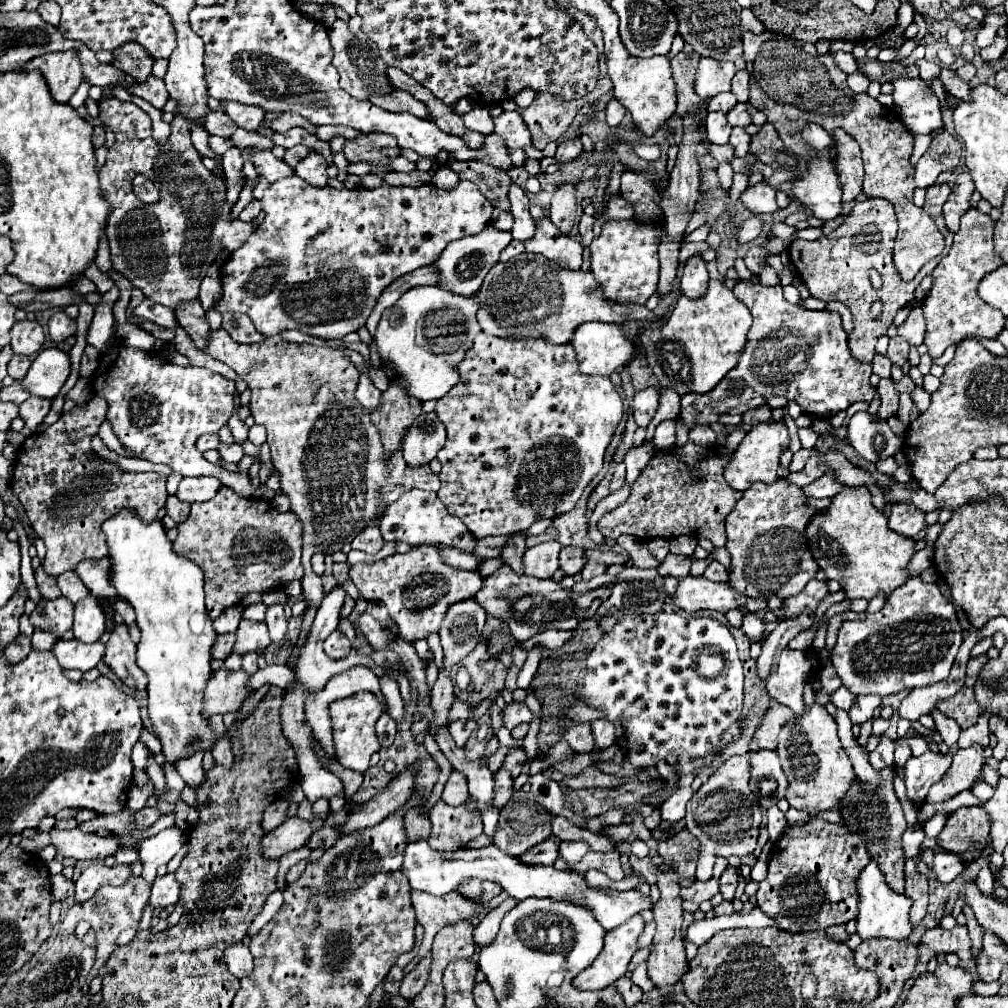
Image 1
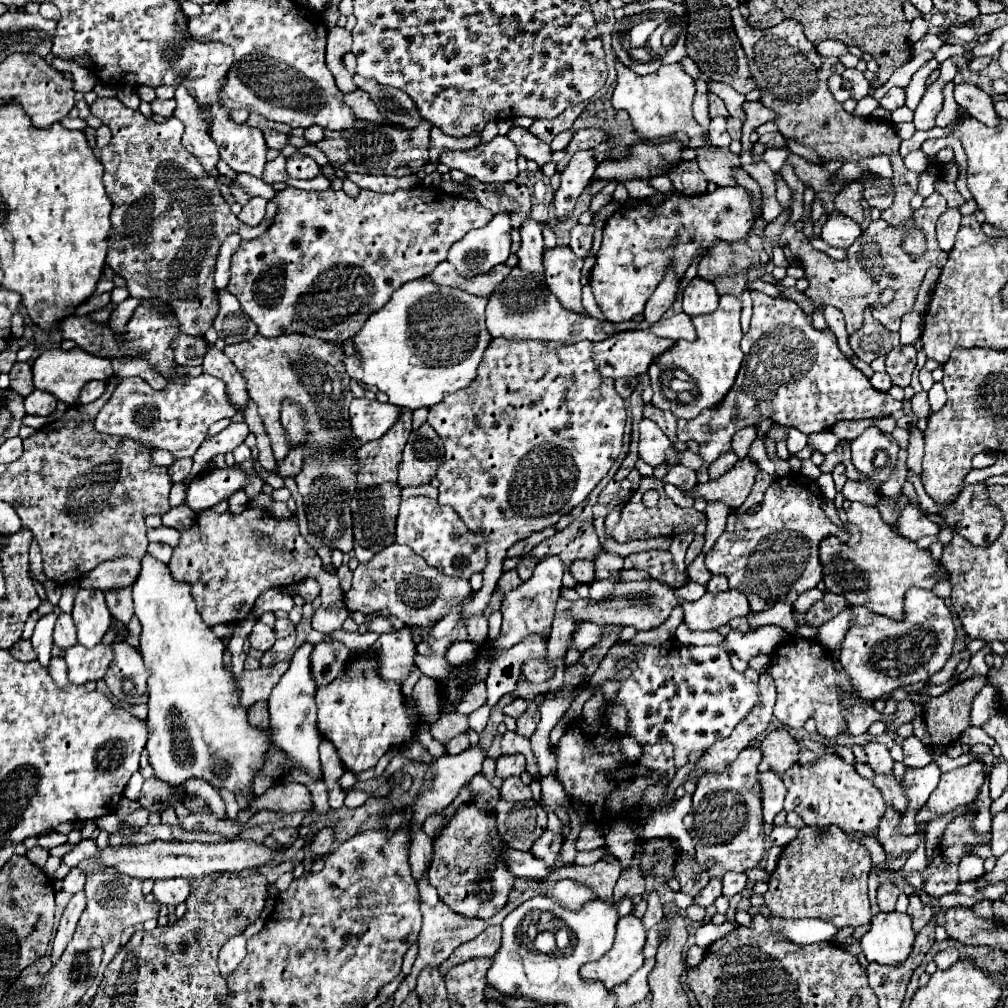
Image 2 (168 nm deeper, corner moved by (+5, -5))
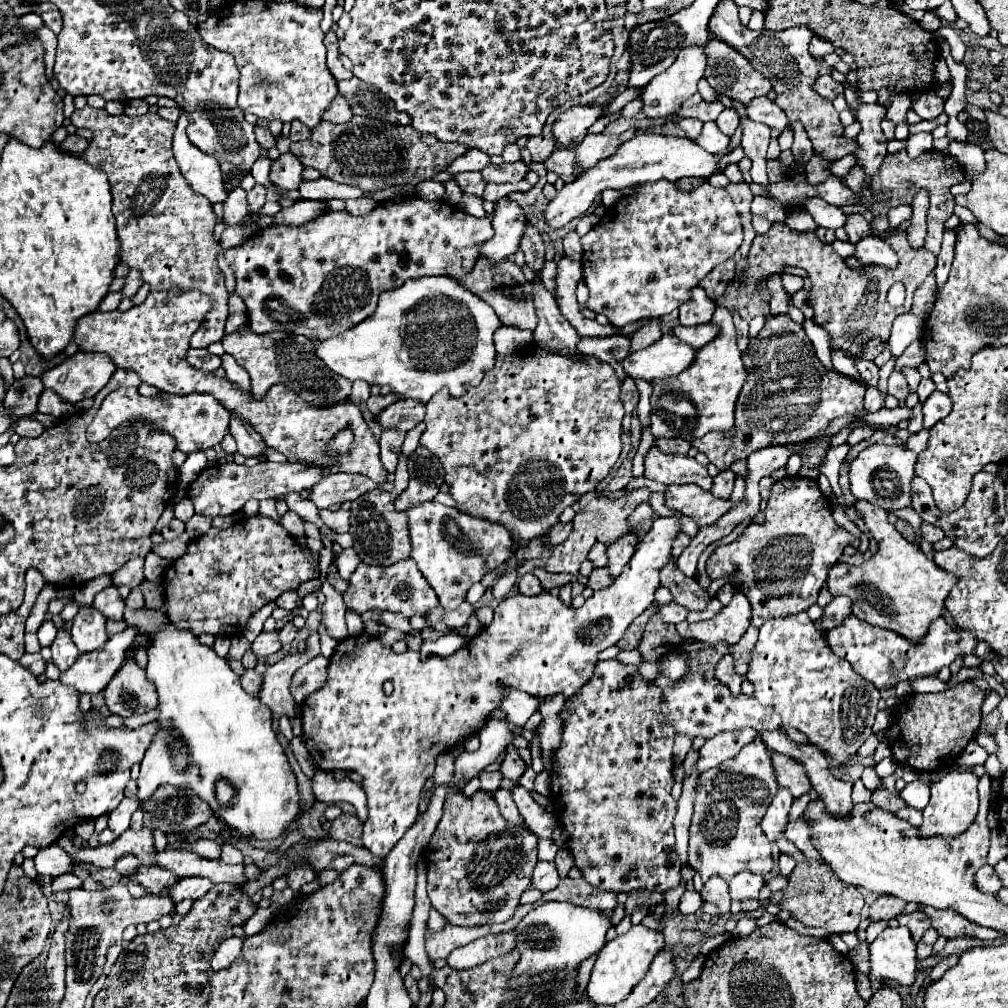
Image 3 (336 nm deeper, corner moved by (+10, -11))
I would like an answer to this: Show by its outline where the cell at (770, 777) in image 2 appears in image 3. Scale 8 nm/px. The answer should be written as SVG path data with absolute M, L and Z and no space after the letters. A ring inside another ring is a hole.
M779 788L779 794L775 796L775 800L771 802L761 826L763 826L763 832L765 836L771 840L771 842L777 842L779 836L785 832L787 828L787 822L789 822L789 810L791 810L791 802L793 802L793 796Z

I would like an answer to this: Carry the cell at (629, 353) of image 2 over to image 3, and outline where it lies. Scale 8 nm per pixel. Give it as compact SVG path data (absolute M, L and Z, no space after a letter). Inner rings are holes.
M667 332L661 336L655 346L649 346L647 350L641 350L639 354L631 354L623 360L623 368L627 376L631 378L643 378L643 380L659 380L677 376L679 372L687 370L695 362L695 348L681 342L677 336Z

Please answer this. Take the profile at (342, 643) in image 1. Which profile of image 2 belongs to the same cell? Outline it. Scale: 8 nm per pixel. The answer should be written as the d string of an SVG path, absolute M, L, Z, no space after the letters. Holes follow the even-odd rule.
M324 640L314 646L310 660L312 660L312 672L316 676L318 686L326 686L338 678L338 674L348 664L348 654L350 650L336 640Z

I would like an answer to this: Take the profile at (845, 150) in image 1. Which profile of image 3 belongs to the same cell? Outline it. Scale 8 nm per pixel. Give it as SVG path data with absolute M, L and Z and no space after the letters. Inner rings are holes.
M859 214L849 216L849 220L847 220L847 224L845 224L845 230L847 230L847 234L849 234L849 242L851 242L851 244L857 244L861 238L871 236L871 226L869 226L869 222L867 222L863 216L859 216Z

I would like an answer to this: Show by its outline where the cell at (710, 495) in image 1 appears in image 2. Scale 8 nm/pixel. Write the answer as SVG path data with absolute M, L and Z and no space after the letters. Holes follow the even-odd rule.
M642 476L640 480L640 490L636 496L632 496L628 500L628 504L624 506L622 514L620 514L620 522L616 524L616 528L612 530L612 538L616 542L628 542L628 540L644 540L644 538L656 538L656 536L668 536L668 538L674 538L678 534L684 534L684 532L690 532L694 530L702 520L706 520L706 514L704 512L698 512L696 508L680 508L672 502L672 498L668 498L664 494L664 482L662 480L656 480L654 476ZM644 490L658 490L660 492L660 500L654 508L646 508L642 504L642 492Z

